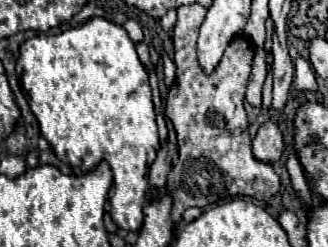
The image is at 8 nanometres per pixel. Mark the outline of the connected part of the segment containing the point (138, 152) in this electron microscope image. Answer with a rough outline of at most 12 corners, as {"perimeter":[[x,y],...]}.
{"perimeter":[[96,16],[20,44],[40,132],[78,170],[106,160],[138,230],[160,142],[148,72]]}

